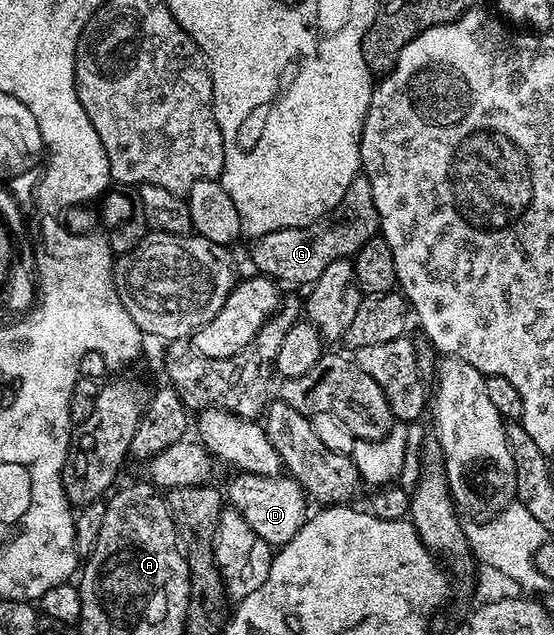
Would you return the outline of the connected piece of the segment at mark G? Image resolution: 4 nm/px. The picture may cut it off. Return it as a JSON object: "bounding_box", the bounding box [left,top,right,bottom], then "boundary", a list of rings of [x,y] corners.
{"bounding_box":[250,174,378,286],"boundary":[[[359,174],[333,212],[303,228],[285,228],[257,237],[250,256],[261,275],[278,282],[283,280],[286,284],[310,286],[324,270],[328,270],[328,266],[332,266],[332,262],[353,257],[378,231],[378,211],[372,198],[372,186],[365,175]]]}

